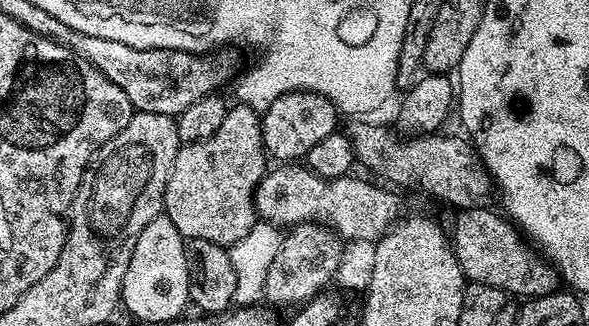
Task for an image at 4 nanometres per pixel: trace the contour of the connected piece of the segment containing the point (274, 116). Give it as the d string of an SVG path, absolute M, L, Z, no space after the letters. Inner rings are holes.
M293 90L276 100L272 100L272 104L268 104L268 108L261 111L260 117L262 119L262 139L267 155L275 163L294 164L305 159L306 154L312 152L312 147L315 144L320 144L320 140L324 140L324 136L333 134L339 129L338 118L340 119L340 114L324 96L311 90Z

